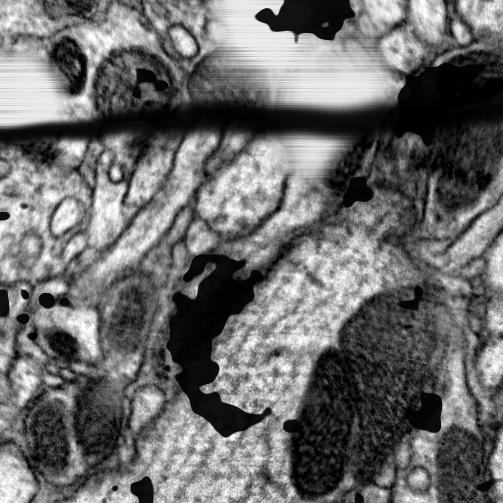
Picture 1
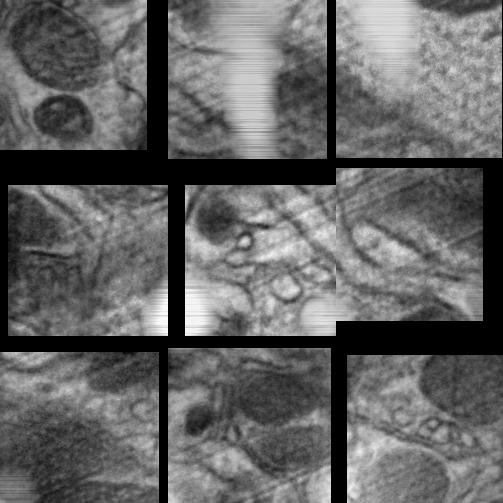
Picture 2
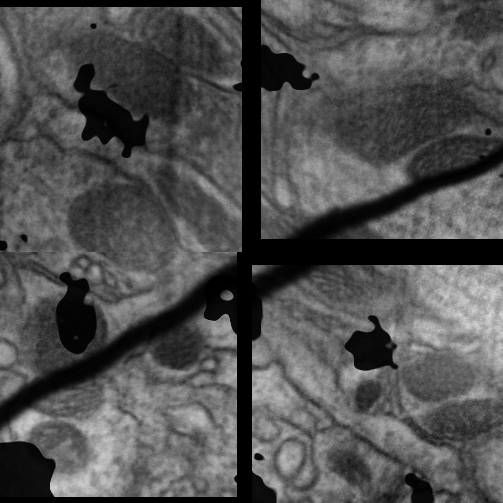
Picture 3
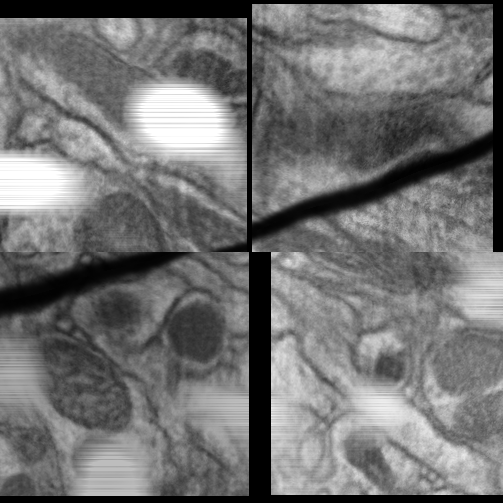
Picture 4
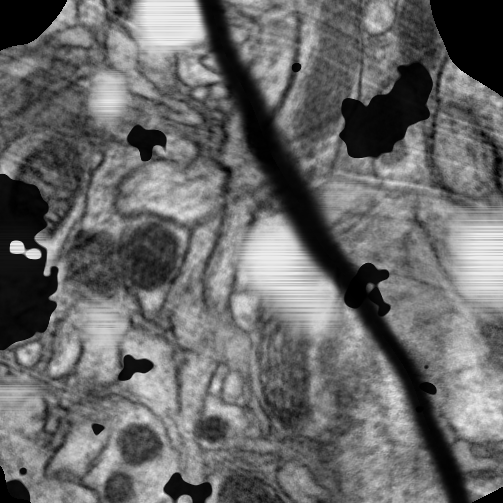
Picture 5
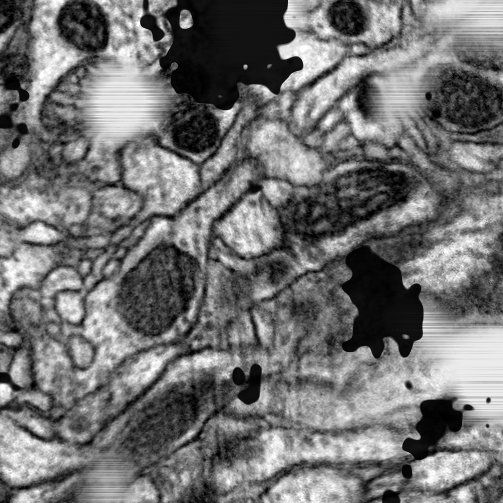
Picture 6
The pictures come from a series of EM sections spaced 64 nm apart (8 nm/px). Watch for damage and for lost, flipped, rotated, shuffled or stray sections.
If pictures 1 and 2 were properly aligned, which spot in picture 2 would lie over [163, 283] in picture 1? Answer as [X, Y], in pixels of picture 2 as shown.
[298, 143]

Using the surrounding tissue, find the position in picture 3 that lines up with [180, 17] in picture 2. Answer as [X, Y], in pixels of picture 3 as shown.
[195, 227]

